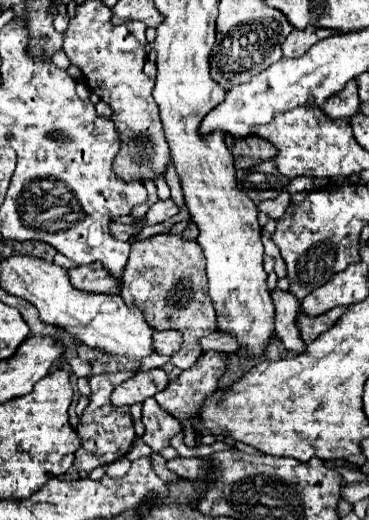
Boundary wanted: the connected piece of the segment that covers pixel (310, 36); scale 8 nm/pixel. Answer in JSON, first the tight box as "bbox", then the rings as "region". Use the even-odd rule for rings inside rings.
{"bbox":[282,26,340,58],"region":[[[308,26],[306,30],[292,30],[288,34],[288,40],[282,44],[284,56],[286,58],[300,58],[304,52],[308,52],[316,42],[334,36],[340,32],[332,32],[328,28],[316,28],[316,26]]]}

